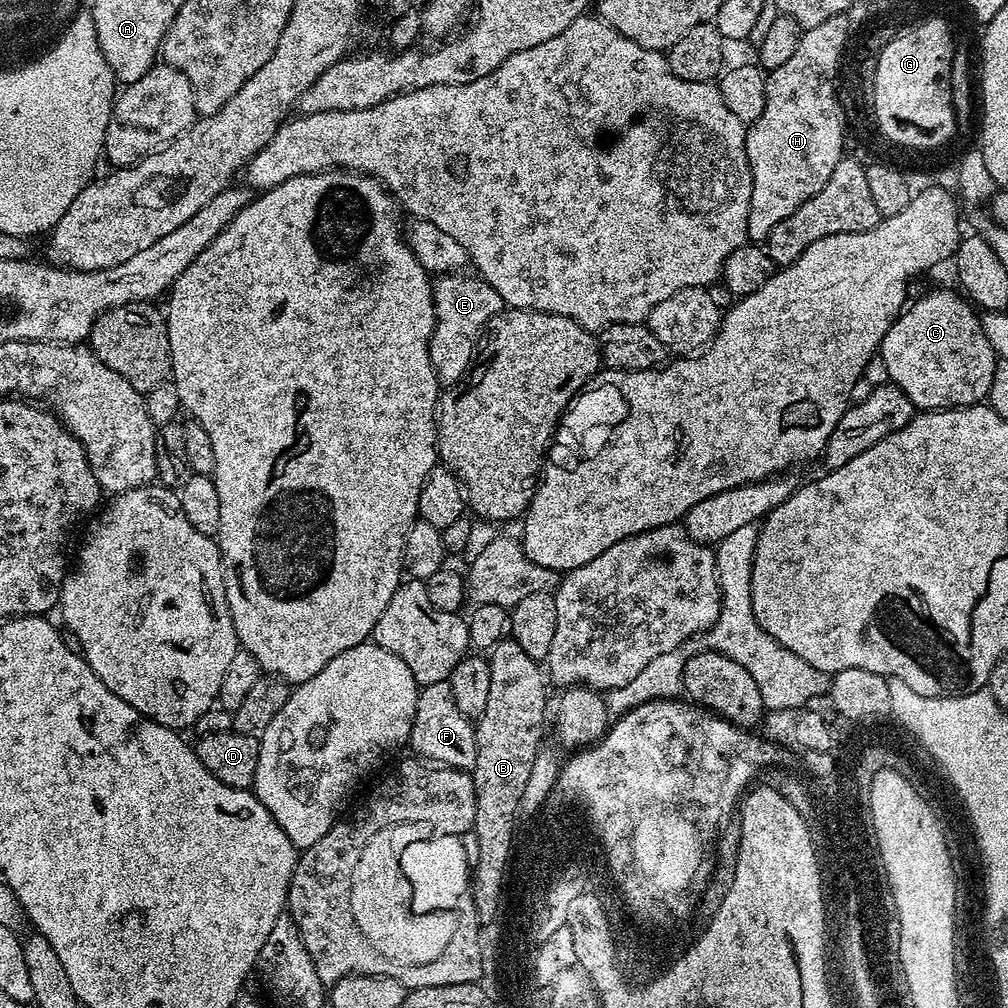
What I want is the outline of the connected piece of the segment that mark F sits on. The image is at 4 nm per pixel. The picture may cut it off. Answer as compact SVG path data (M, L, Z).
M447 680L423 685L417 691L414 706L414 722L410 745L417 757L446 768L462 768L471 770L476 764L476 730L473 721L458 710L454 702L454 690L450 690Z

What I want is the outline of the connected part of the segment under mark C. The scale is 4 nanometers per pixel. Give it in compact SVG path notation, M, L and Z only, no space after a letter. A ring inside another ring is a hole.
M936 288L916 301L913 299L897 316L890 330L886 330L886 338L880 343L878 355L886 362L889 381L900 387L912 405L920 410L965 408L987 401L990 382L994 382L997 354L982 330L977 309L959 291L956 292Z

